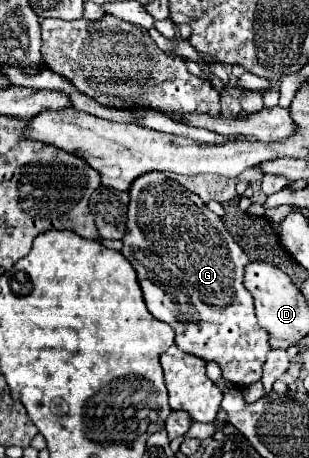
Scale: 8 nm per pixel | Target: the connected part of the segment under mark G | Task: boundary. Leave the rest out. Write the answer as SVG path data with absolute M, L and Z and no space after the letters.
M143 173L137 181L133 181L129 193L131 205L127 211L127 239L123 239L121 253L137 271L151 315L173 327L175 345L181 351L205 361L215 361L223 371L223 379L243 387L261 381L263 363L269 353L269 337L257 325L253 297L243 287L243 267L249 263L249 257L227 233L223 221L207 209L199 195L169 179L167 173Z

